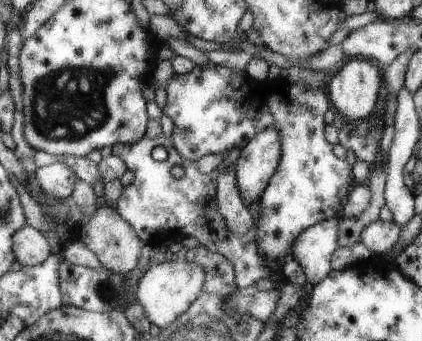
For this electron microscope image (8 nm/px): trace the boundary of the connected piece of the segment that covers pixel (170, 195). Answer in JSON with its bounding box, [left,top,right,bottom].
[111,135,281,288]

